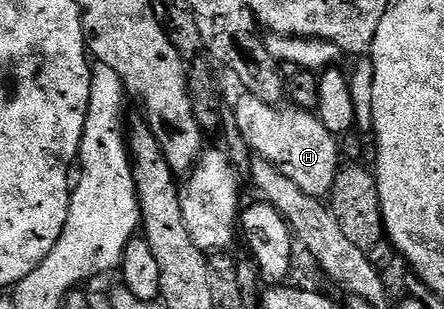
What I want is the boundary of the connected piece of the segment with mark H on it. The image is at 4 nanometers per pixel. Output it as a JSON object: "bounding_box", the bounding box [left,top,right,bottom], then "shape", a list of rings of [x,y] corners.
{"bounding_box":[232,93,340,200],"shape":[[[242,93],[239,96],[238,104],[234,103],[232,108],[236,115],[239,131],[251,152],[259,159],[267,159],[277,171],[284,173],[284,177],[288,177],[288,181],[292,181],[292,185],[304,189],[304,193],[325,200],[336,181],[336,173],[340,166],[340,160],[338,160],[339,140],[335,135],[328,133],[328,129],[324,129],[324,125],[313,111],[302,111],[293,105],[282,106],[265,103],[255,95]]]}

